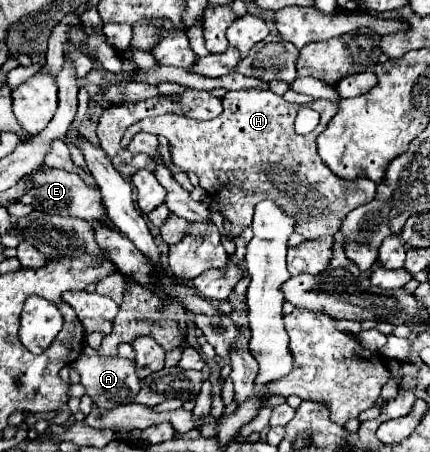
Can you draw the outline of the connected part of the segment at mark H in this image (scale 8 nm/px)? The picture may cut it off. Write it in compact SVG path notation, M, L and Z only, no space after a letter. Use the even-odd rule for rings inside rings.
M241 90L241 98L233 98L233 96L225 96L225 98L223 98L223 112L221 112L217 118L213 118L213 120L195 120L195 118L189 118L189 116L183 116L183 114L173 114L173 112L163 114L163 116L155 116L155 118L143 118L143 120L139 120L137 124L133 124L131 128L125 130L121 144L127 146L137 132L149 132L149 134L165 136L165 138L169 140L169 144L171 144L171 158L173 158L173 164L175 164L175 166L187 168L187 172L195 172L195 174L199 176L201 188L205 188L211 196L215 196L215 194L217 194L217 196L229 196L231 204L229 204L227 208L223 208L221 214L231 220L231 236L239 236L247 226L251 226L253 206L255 206L259 200L263 200L263 198L273 198L287 214L291 214L291 216L297 220L297 228L295 228L295 230L297 230L299 234L303 234L307 240L317 240L317 238L323 238L323 236L333 236L333 234L341 228L341 222L345 220L345 216L347 216L353 208L357 208L357 206L373 200L373 196L375 196L375 182L369 180L369 178L365 178L365 176L363 176L363 178L355 178L355 180L343 180L343 178L339 178L337 174L333 174L333 172L329 170L329 166L325 166L325 162L323 162L323 160L319 158L319 154L317 154L315 138L317 138L319 132L325 128L325 116L335 116L335 114L337 114L337 110L339 110L339 100L335 100L335 102L331 102L331 100L313 100L313 102L309 102L307 106L315 108L315 110L321 114L319 126L315 128L315 132L311 132L311 134L307 134L307 136L299 136L299 134L295 134L295 130L293 130L293 120L295 120L295 116L297 116L297 112L299 112L299 104L285 102L283 96L277 96L277 94L273 94L271 90Z

